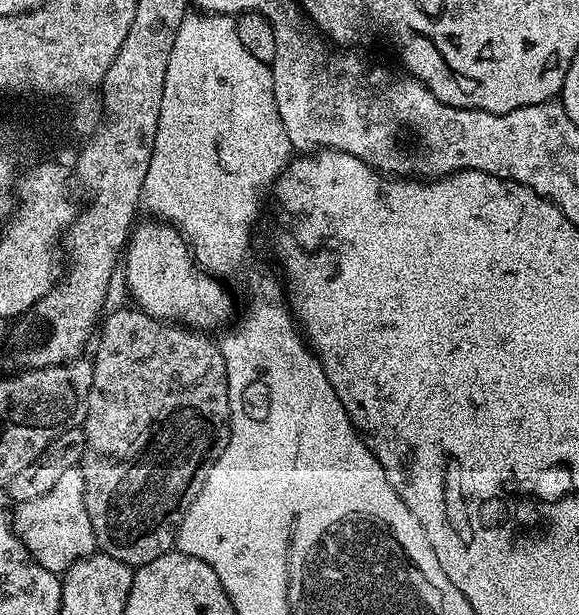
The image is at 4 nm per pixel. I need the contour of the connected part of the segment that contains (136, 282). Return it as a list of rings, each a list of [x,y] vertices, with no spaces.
[[[146,219],[130,233],[124,249],[124,276],[133,304],[143,313],[195,331],[221,330],[234,301],[223,282],[199,269],[186,238],[165,221]]]

